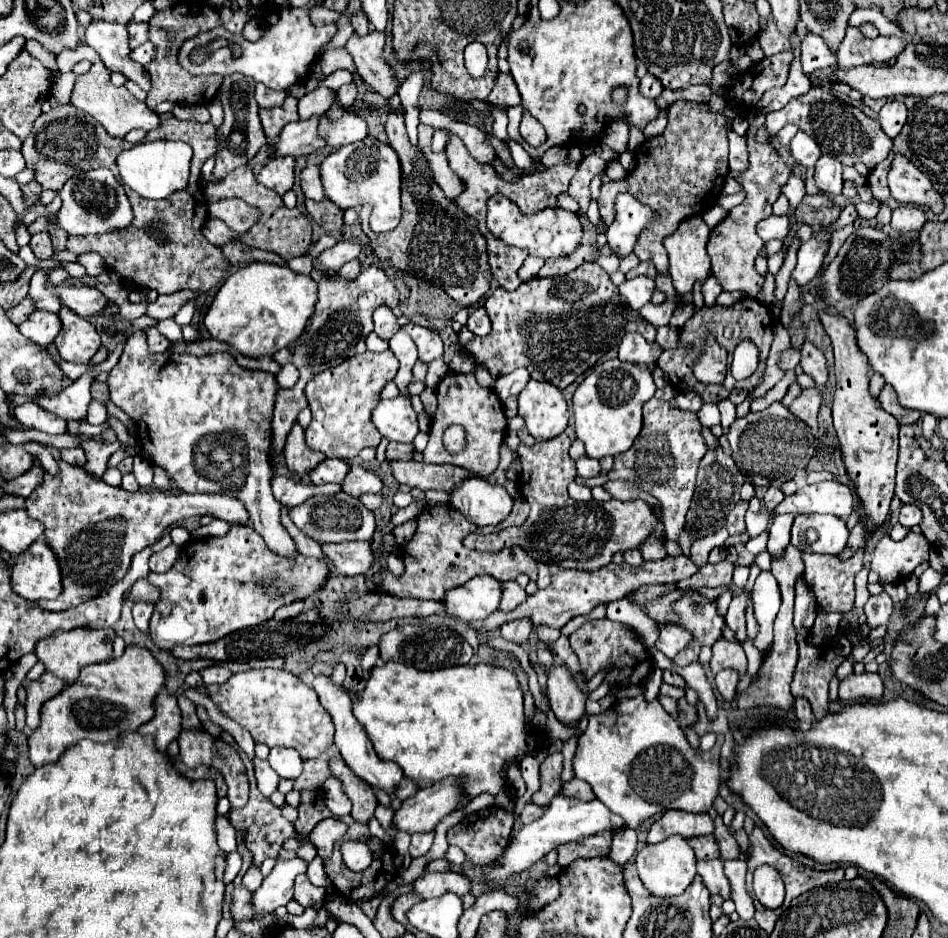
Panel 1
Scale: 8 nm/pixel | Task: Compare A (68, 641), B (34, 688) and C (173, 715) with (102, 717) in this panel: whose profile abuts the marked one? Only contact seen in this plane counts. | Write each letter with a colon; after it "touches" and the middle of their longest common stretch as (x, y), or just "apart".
A: touches (90, 664)
B: touches (41, 709)
C: touches (153, 710)

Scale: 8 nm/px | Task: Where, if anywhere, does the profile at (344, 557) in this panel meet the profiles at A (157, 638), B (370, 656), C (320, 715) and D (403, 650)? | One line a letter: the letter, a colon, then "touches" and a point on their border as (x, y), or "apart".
A: touches (330, 564)
B: apart
C: apart
D: apart

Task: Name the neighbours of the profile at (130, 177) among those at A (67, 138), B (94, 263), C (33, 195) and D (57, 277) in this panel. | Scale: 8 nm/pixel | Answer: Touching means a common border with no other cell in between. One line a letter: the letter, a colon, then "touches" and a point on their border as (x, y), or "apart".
A: touches (117, 157)
B: apart
C: apart
D: apart

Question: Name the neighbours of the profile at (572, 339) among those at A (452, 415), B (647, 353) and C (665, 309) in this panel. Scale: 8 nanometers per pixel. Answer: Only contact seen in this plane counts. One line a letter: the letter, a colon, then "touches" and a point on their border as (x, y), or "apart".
A: touches (460, 372)
B: touches (639, 334)
C: touches (647, 320)

